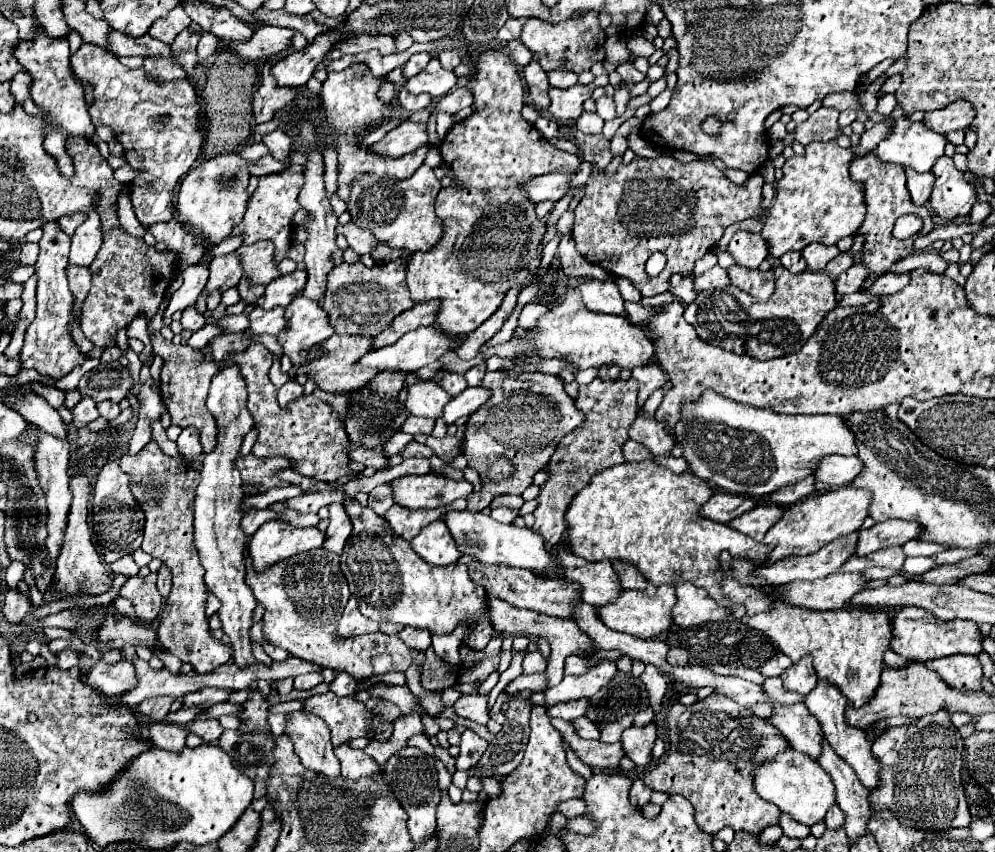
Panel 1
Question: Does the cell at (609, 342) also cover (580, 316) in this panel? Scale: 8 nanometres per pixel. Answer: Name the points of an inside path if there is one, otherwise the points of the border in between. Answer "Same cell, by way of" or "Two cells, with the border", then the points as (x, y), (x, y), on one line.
Same cell, by way of (595, 331)

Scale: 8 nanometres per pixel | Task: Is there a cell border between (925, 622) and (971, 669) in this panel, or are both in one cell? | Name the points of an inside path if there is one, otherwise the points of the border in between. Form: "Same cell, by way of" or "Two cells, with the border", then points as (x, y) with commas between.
Two cells, with the border (924, 663), (932, 659), (944, 658), (957, 654), (978, 656)

